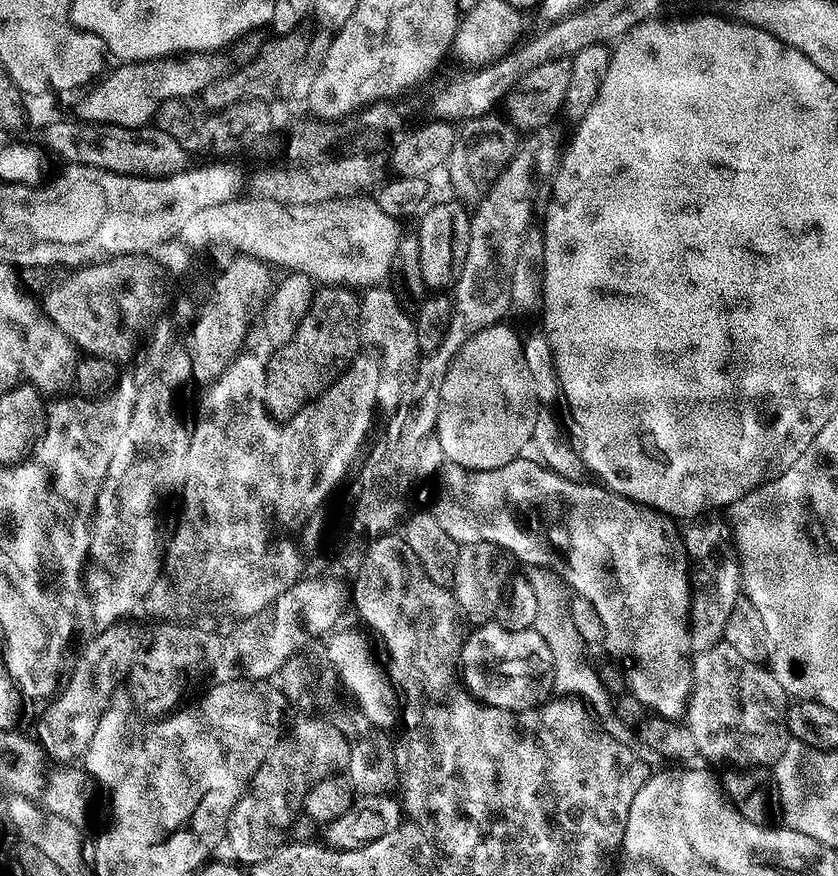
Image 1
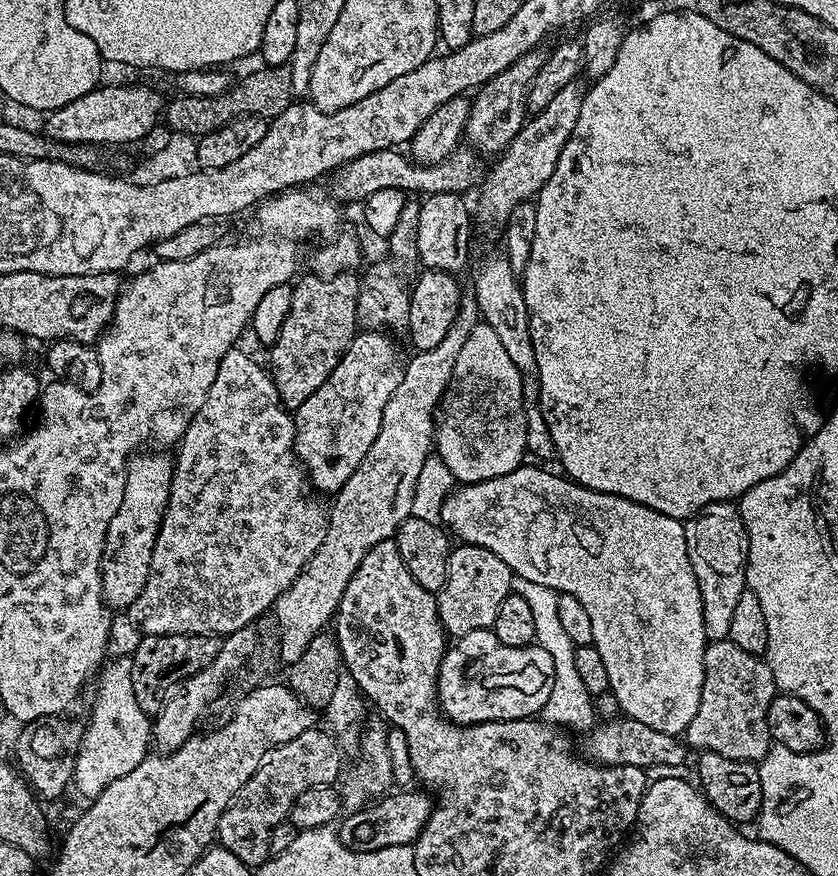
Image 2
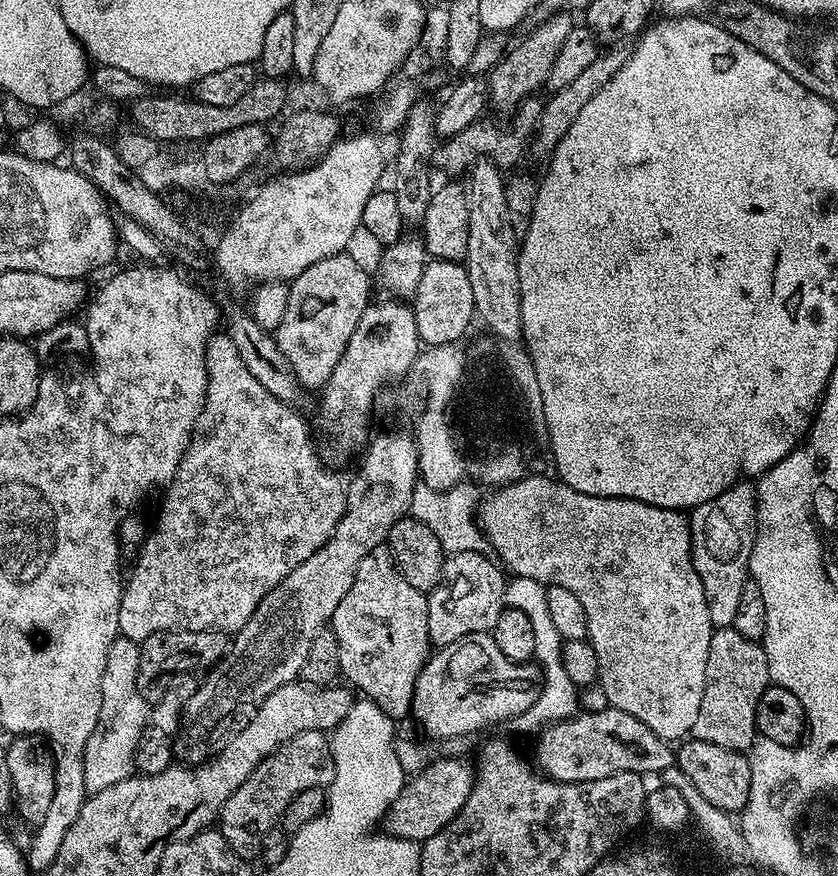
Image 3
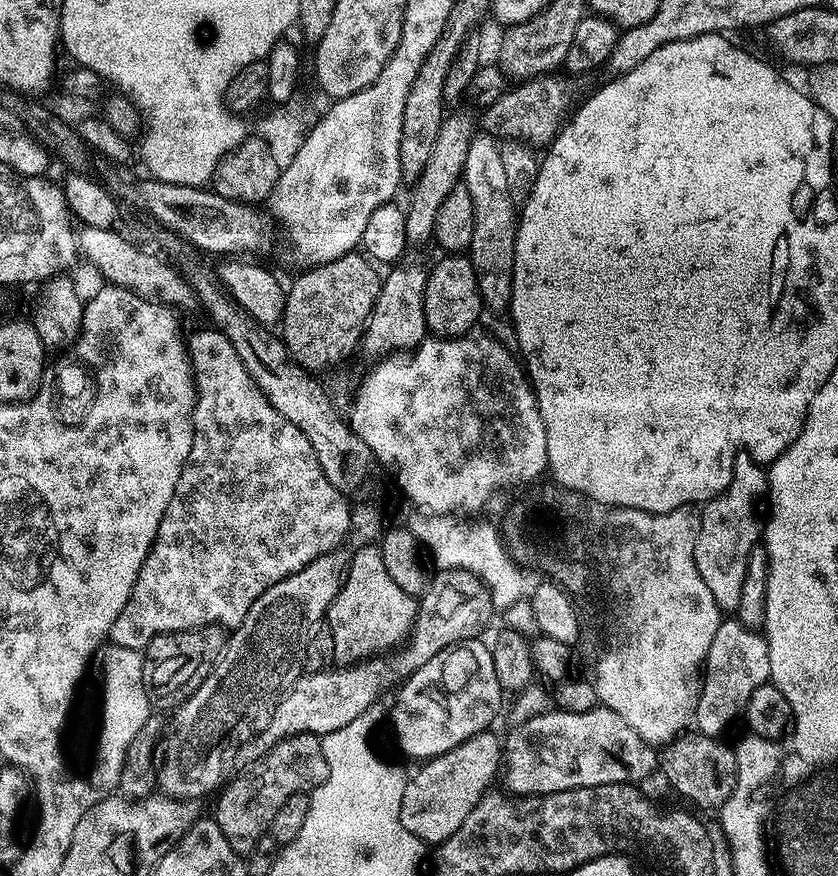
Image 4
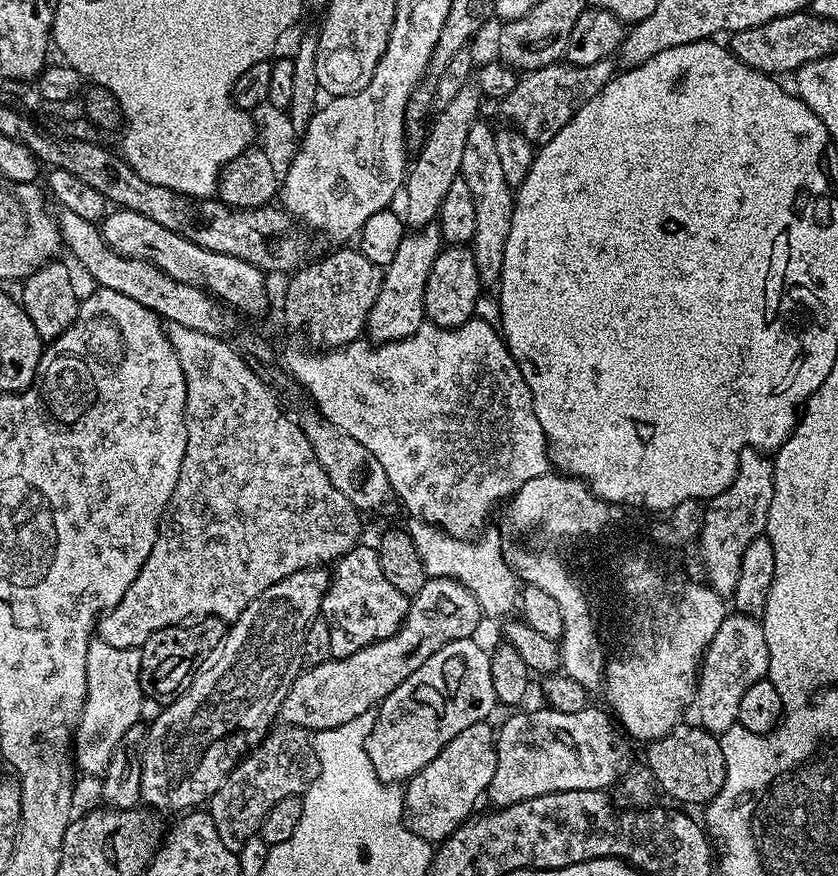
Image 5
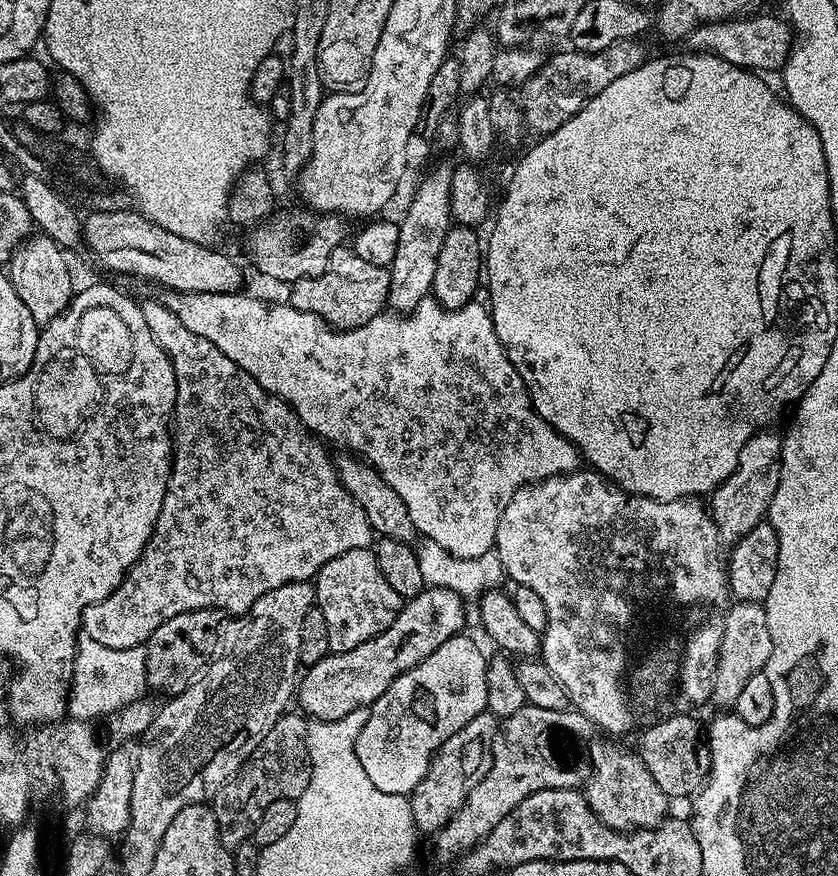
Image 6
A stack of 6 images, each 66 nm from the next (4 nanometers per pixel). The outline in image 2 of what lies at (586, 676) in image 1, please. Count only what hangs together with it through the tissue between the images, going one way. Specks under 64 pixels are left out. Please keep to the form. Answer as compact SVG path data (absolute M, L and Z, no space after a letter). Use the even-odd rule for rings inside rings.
M529 580L519 585L518 594L524 599L526 606L530 606L530 614L534 614L535 643L544 648L546 654L550 654L550 658L554 658L554 690L550 690L550 698L542 713L544 723L568 726L564 724L586 719L588 708L590 712L590 695L578 674L577 645L573 644L570 637L566 635L566 629L563 628L562 621L558 618L558 594L552 588L538 586Z

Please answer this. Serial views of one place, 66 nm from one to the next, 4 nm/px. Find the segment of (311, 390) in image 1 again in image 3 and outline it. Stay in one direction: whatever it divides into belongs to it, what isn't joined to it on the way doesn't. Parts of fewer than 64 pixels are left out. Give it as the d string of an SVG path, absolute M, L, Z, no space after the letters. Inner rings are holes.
M348 255L322 258L322 262L302 270L302 274L295 276L288 284L286 314L282 314L282 322L276 327L274 335L286 362L290 362L290 370L294 370L301 389L323 389L330 374L334 374L334 366L338 366L338 358L342 358L342 350L346 350L346 342L350 342L350 334L354 334L354 326L358 326L362 314L369 306L368 295L374 289L369 269L367 272L354 257Z

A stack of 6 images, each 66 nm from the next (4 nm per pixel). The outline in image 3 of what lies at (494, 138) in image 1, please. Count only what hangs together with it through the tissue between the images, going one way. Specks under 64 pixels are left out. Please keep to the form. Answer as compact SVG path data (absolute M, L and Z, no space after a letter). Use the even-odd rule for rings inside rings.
M554 12L541 22L537 28L532 28L516 45L509 47L500 61L487 73L488 98L491 107L497 108L505 114L511 113L517 104L529 99L541 87L547 85L550 70L554 70L554 62L558 59L558 53L562 45L566 43L566 37L574 27L574 20L571 20L568 12Z

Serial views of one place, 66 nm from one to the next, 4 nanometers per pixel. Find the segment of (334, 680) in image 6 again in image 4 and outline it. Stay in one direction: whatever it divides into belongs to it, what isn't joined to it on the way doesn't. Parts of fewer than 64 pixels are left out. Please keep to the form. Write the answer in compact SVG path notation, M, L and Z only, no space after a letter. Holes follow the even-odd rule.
M462 568L437 571L431 577L424 595L419 597L411 637L403 645L402 650L395 653L396 660L369 658L359 664L336 670L340 672L309 671L301 675L300 679L277 700L275 708L272 709L272 717L259 733L261 749L267 750L279 740L299 732L309 732L322 738L334 730L342 730L342 726L354 722L358 714L377 703L380 691L387 684L397 683L396 675L399 672L404 672L405 677L410 677L422 666L426 666L426 662L430 662L434 654L455 644L461 644L464 640L479 637L480 631L487 626L492 614L494 607L488 585L478 575Z

